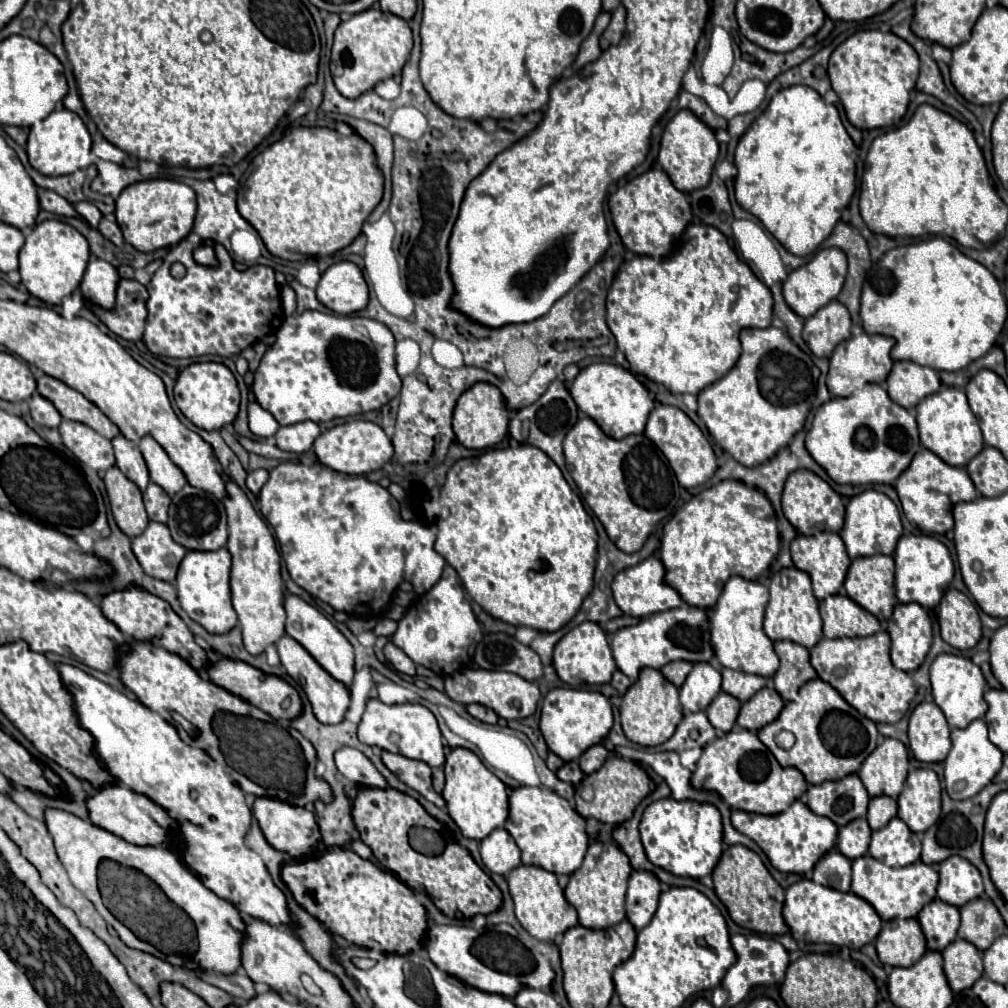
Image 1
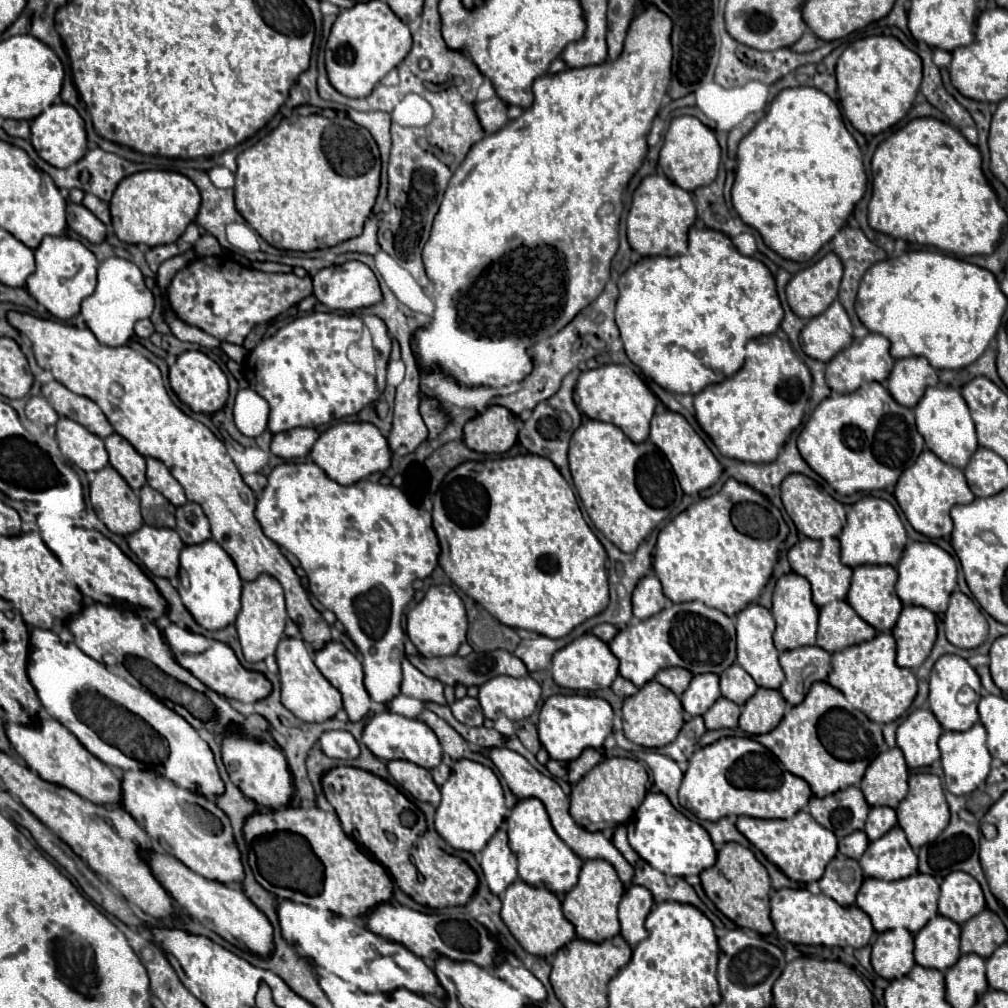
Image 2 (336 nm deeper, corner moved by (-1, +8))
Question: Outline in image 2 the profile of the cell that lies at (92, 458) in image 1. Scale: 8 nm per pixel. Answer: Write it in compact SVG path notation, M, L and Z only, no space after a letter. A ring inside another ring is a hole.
M61 417L57 421L57 443L63 455L83 471L99 471L107 465L103 439L81 427L73 419Z

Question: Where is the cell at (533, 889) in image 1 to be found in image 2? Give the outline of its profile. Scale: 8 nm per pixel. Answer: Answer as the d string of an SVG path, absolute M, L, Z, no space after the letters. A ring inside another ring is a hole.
M515 881L501 895L501 903L503 903L503 907L501 907L503 923L509 927L511 935L519 941L519 945L535 957L549 957L549 955L557 953L557 949L561 949L563 945L567 945L569 941L575 939L575 929L563 917L559 899L555 897L555 893L551 893L547 889L539 889L539 887L527 885L523 881Z

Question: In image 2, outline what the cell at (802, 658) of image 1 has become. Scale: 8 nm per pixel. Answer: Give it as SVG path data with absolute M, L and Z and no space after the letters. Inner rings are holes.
M799 647L779 657L785 673L781 695L789 705L799 705L815 681L825 681L831 671L831 655L821 647Z

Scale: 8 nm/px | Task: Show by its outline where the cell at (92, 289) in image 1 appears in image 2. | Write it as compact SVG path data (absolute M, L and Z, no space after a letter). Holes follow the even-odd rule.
M109 257L107 261L103 261L99 265L97 275L99 275L97 289L91 297L87 297L83 301L81 315L85 319L85 325L93 331L93 335L97 337L99 343L109 345L109 347L121 347L131 339L135 323L139 319L151 317L155 307L155 297L147 289L139 267L127 259Z

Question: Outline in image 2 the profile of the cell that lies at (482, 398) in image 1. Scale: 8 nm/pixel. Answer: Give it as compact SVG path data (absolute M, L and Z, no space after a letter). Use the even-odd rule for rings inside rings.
M489 407L487 413L465 423L463 441L477 453L505 453L517 441L517 425L505 407Z

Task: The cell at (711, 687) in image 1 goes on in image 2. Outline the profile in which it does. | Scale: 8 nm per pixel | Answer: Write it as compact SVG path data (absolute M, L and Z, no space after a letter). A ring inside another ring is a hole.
M713 673L705 675L695 675L691 679L691 685L687 691L681 695L683 709L695 717L695 715L705 715L705 711L721 697L719 691L719 677Z

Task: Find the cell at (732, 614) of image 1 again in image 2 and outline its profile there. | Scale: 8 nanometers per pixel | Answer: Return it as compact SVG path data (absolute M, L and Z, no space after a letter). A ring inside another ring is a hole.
M751 603L747 609L737 613L737 661L739 665L753 677L759 687L765 689L779 689L785 675L779 665L779 651L773 645L773 631L775 621L769 609L761 607L759 603Z

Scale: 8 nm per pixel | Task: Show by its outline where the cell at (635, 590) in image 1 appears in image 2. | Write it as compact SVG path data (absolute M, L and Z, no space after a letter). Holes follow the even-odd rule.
M649 573L645 579L641 579L641 583L637 583L633 591L633 615L641 621L649 619L665 607L665 601L667 599L661 591L659 579L653 573Z

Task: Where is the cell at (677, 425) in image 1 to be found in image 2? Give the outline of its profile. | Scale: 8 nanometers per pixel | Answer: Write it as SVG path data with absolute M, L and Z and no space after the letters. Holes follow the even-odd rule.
M665 411L661 415L655 415L653 421L651 421L651 437L649 439L669 459L669 463L671 463L671 467L673 467L673 471L677 475L677 481L679 481L679 485L681 485L681 489L683 489L685 495L699 493L699 491L711 487L719 479L719 475L723 471L721 465L719 465L719 461L709 451L709 447L705 445L705 441L693 431L693 427L679 413Z

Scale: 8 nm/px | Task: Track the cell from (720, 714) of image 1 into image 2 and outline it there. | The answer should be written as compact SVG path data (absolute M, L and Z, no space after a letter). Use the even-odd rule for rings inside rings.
M719 697L713 703L713 707L703 715L705 727L707 729L735 729L739 721L739 713L741 709L733 701Z

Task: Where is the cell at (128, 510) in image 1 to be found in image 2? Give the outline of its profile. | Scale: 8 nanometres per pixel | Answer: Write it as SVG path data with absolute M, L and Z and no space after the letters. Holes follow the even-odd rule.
M107 465L97 471L89 489L89 497L97 517L111 533L131 535L143 525L137 493L113 467Z

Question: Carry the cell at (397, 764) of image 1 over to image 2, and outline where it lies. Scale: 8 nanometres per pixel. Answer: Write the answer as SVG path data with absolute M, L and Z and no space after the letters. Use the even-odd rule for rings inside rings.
M389 761L387 765L391 777L403 787L413 799L437 805L441 801L439 787L435 785L431 773L411 761Z

